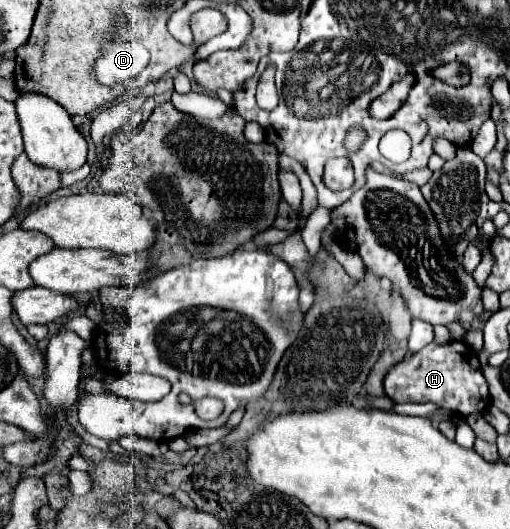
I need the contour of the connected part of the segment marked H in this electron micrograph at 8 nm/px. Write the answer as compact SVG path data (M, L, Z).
M456 340L444 346L432 342L412 358L396 364L384 380L384 390L386 396L396 404L432 402L456 416L484 412L486 406L490 404L488 384L482 376L478 354L468 344Z

